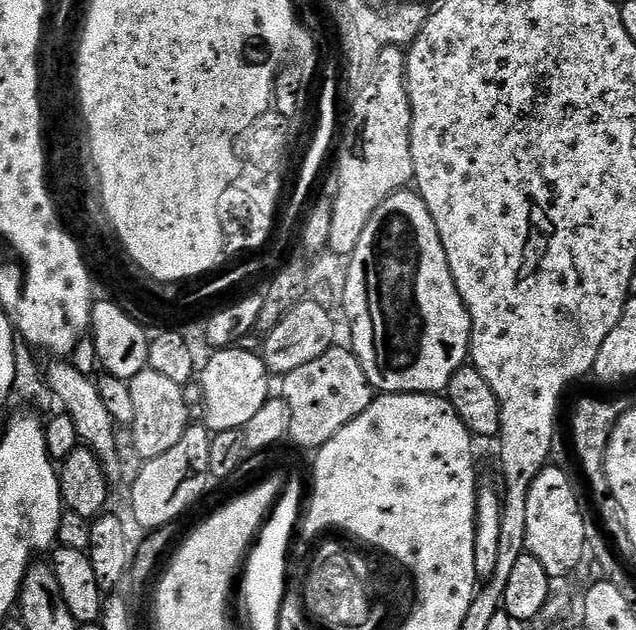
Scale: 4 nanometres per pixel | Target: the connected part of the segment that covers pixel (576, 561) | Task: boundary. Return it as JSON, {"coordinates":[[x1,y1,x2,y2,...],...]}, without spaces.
{"coordinates":[[566,468,543,469,541,475,533,479,533,487,529,487,529,504,525,506,526,552,541,563,551,579,569,576,579,564,578,569,584,564,589,553,589,526,579,514,579,497,575,494,567,473]]}

